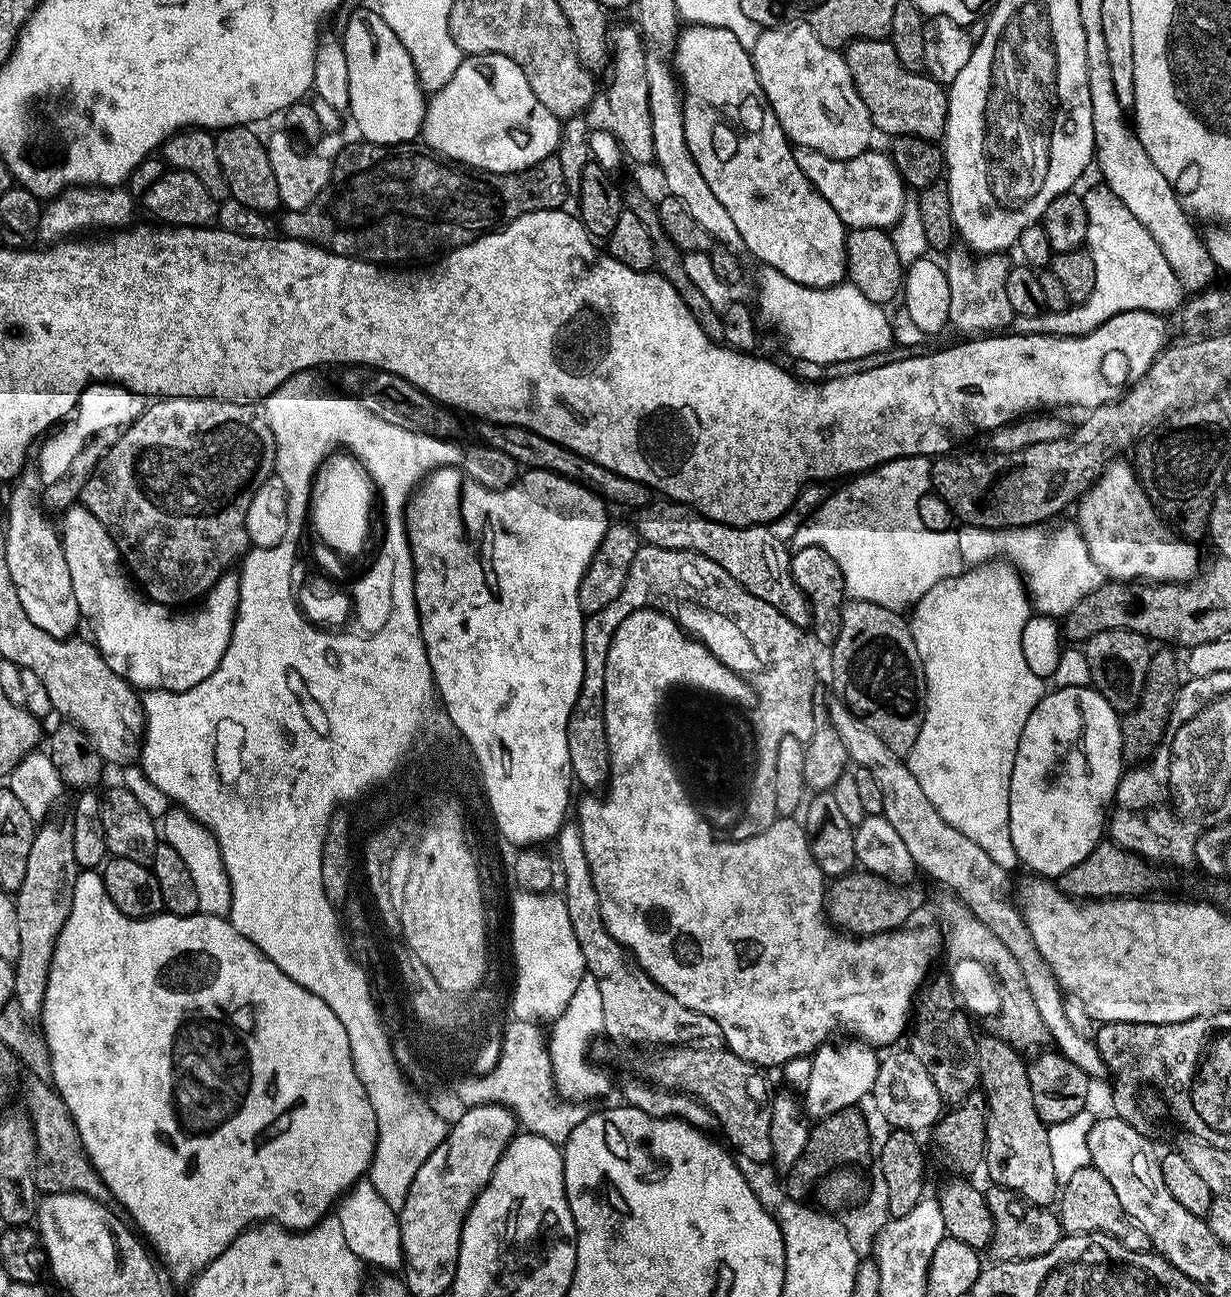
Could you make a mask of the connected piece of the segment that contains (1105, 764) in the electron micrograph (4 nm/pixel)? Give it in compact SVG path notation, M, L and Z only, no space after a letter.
M1056 688L1049 691L1034 706L1034 714L1026 718L1026 726L1022 730L1022 738L1018 742L1018 754L1014 758L1014 770L1010 778L1010 838L1014 838L1014 850L1017 861L1040 878L1059 878L1063 872L1070 870L1070 866L1078 866L1090 850L1101 843L1106 832L1106 821L1110 816L1110 809L1116 799L1116 787L1120 784L1120 778L1125 771L1126 761L1122 750L1122 734L1120 733L1120 716L1112 709L1110 702L1102 698L1102 694L1095 688Z

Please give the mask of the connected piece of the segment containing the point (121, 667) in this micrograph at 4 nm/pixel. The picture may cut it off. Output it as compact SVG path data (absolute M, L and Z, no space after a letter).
M73 506L63 513L62 539L66 566L70 566L70 582L74 585L74 598L78 598L80 615L96 631L94 643L103 654L104 660L114 670L114 674L123 676L137 690L159 690L161 692L181 692L198 686L214 670L226 654L226 646L230 644L236 611L240 601L240 578L235 571L229 570L218 578L215 586L202 597L195 606L187 610L159 604L148 599L143 591L128 592L134 588L133 581L120 558L120 552L112 541L112 535L102 526L90 510L83 506Z

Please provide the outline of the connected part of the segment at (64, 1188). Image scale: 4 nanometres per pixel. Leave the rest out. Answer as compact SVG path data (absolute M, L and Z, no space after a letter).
M32 1082L28 1088L28 1113L32 1115L32 1125L38 1133L36 1150L36 1186L41 1193L49 1192L81 1192L95 1200L107 1201L108 1188L102 1182L98 1170L90 1162L86 1154L86 1146L82 1146L82 1138L78 1134L78 1126L62 1098L56 1093L51 1083Z

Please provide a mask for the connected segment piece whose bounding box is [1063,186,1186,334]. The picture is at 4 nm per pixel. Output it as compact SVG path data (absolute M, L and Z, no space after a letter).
M1107 186L1099 187L1083 193L1088 219L1086 251L1094 258L1094 290L1090 298L1079 305L1080 320L1068 315L1063 317L1063 331L1068 334L1092 332L1102 326L1102 322L1130 310L1169 314L1181 307L1186 296L1180 279L1170 270L1170 262L1166 262L1166 254L1162 254L1162 246L1150 238L1150 230L1122 206Z

